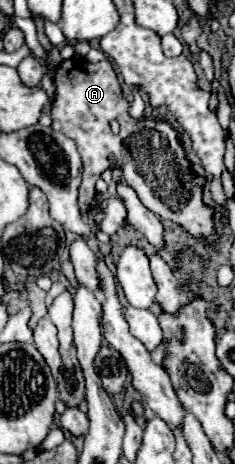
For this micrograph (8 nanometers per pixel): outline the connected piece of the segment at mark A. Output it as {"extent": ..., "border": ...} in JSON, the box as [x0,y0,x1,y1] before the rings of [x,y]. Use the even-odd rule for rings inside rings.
{"extent":[51,58,219,242],"border":[[[85,58],[63,60],[53,76],[55,82],[55,102],[51,108],[53,130],[63,132],[75,140],[81,160],[83,160],[83,182],[79,186],[79,210],[87,210],[95,204],[95,182],[105,170],[121,168],[121,178],[137,192],[139,200],[157,216],[183,226],[193,238],[207,238],[217,242],[219,234],[215,230],[215,208],[203,202],[205,178],[193,172],[193,164],[187,160],[185,146],[179,132],[159,118],[133,118],[129,114],[129,100],[119,88],[119,78],[109,60],[91,64]],[[109,120],[121,124],[121,132],[113,134]]]}

